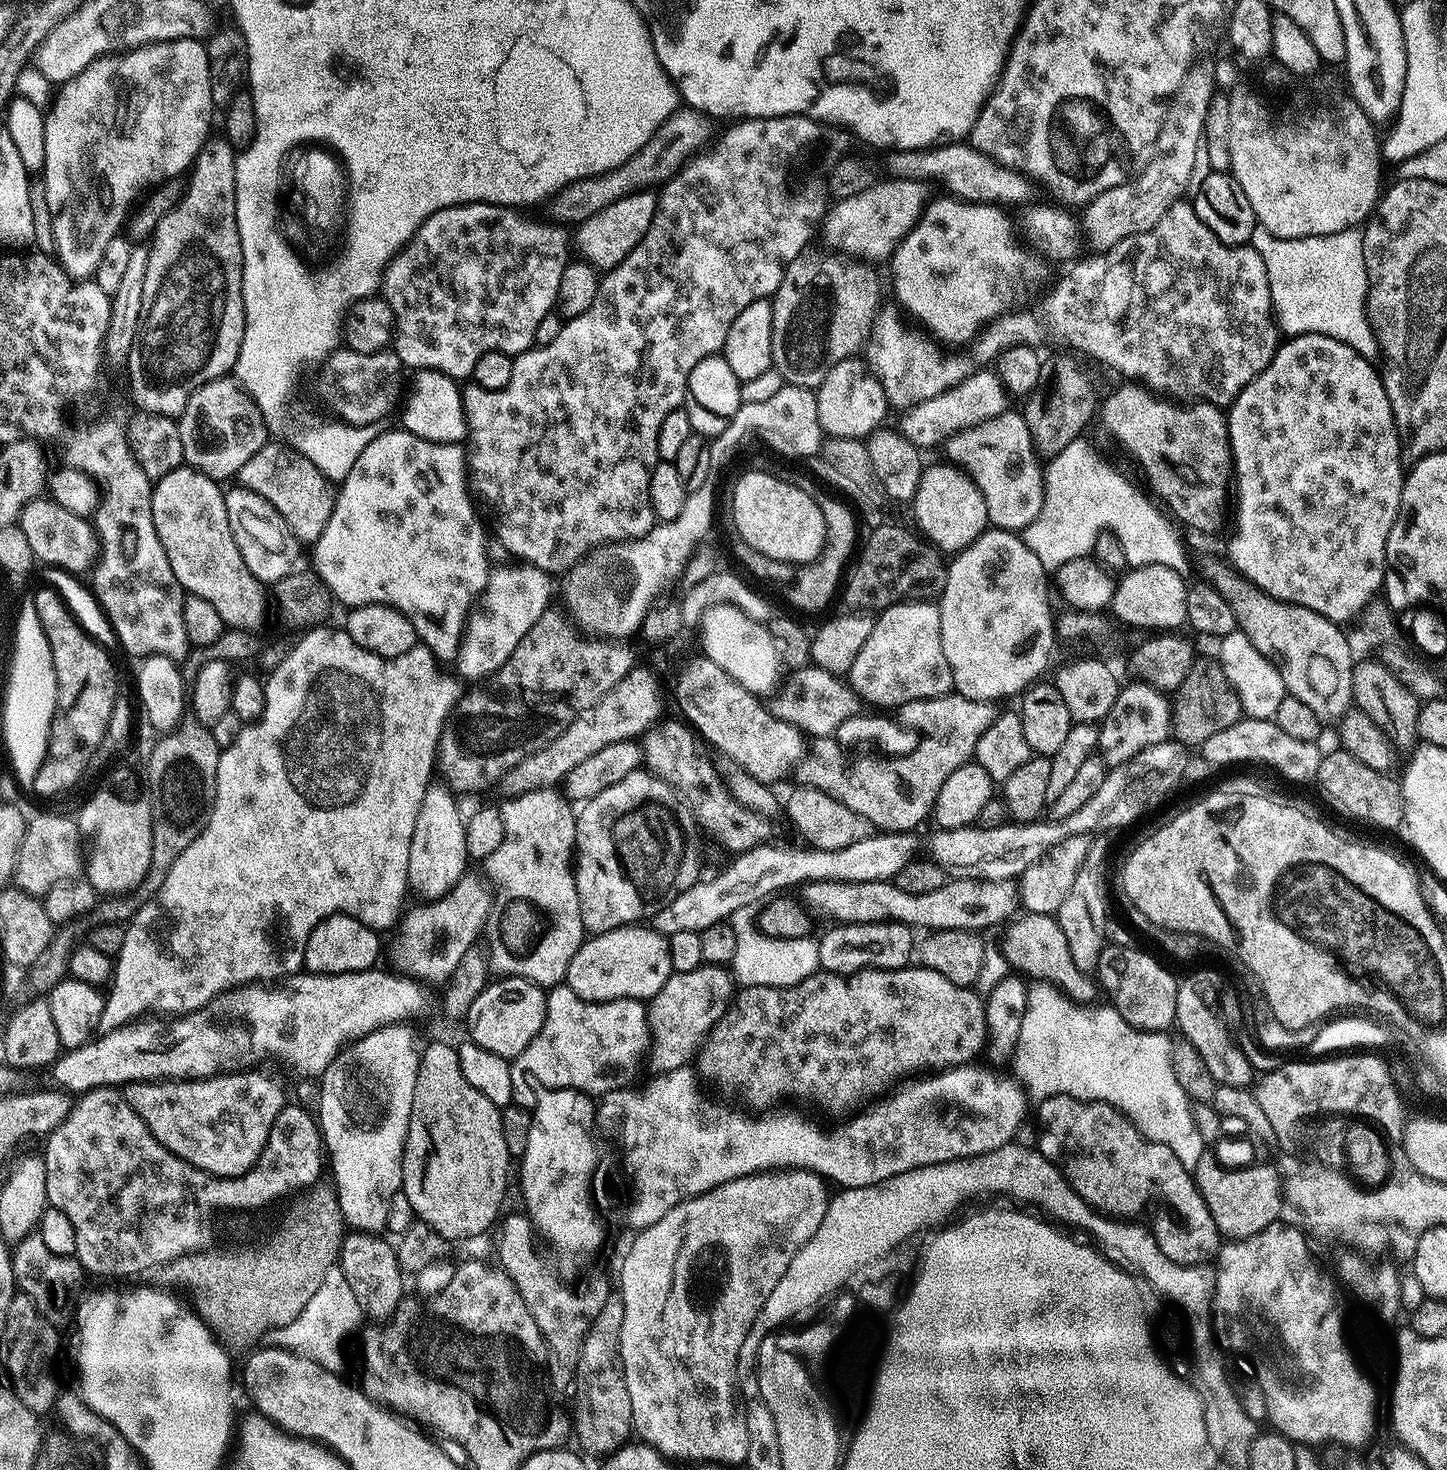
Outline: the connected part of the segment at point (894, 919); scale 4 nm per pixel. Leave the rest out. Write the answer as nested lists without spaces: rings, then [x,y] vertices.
[[[945,879],[944,885],[931,894],[906,894],[906,890],[898,890],[892,880],[878,882],[845,882],[844,880],[813,880],[801,887],[799,899],[805,909],[811,913],[818,912],[822,916],[829,916],[832,922],[842,924],[907,924],[913,930],[966,930],[979,933],[980,928],[992,928],[995,924],[1003,925],[1011,921],[1018,912],[1018,888],[1010,880],[958,880]]]

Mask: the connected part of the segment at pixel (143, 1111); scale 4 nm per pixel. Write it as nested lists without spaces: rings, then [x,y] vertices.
[[[260,1070],[206,1080],[136,1080],[123,1085],[125,1102],[166,1150],[212,1176],[241,1176],[258,1163],[270,1126],[284,1109],[284,1092]]]

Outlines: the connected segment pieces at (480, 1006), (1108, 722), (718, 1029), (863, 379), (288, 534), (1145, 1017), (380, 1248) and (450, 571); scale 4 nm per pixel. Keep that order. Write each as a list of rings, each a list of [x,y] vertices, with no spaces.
[[[520,976],[493,979],[484,985],[478,998],[474,998],[474,1006],[470,1006],[466,1017],[467,1039],[511,1062],[530,1046],[534,1034],[542,1030],[547,1001],[545,989],[532,980],[523,980]]]
[[[1128,682],[1121,687],[1114,706],[1110,706],[1110,714],[1099,721],[1100,743],[1098,755],[1108,768],[1117,768],[1134,754],[1146,750],[1150,746],[1158,746],[1158,742],[1169,739],[1172,730],[1172,706],[1169,697],[1149,684]]]
[[[919,966],[895,968],[894,970],[864,968],[860,972],[851,972],[849,976],[839,976],[833,972],[817,970],[812,976],[807,976],[802,982],[789,988],[771,988],[770,986],[750,984],[741,987],[733,995],[732,1002],[728,1005],[728,1011],[725,1012],[724,1017],[704,1037],[694,1060],[694,1068],[701,1081],[703,1079],[713,1080],[726,1095],[737,1096],[745,1104],[743,1107],[748,1110],[754,1110],[750,1108],[768,1110],[776,1106],[771,1106],[771,1104],[776,1104],[779,1100],[809,1100],[810,1103],[817,1104],[822,1111],[833,1112],[836,1116],[842,1115],[843,1112],[852,1114],[865,1102],[871,1101],[873,1098],[883,1097],[889,1090],[895,1089],[901,1082],[907,1081],[917,1074],[932,1074],[937,1070],[971,1065],[975,1061],[972,1059],[979,1052],[981,1055],[985,1051],[988,1039],[986,1018],[984,1017],[984,1000],[981,997],[976,997],[974,993],[972,988],[963,988],[950,982],[950,978],[942,978],[942,974],[938,974],[938,970]]]
[[[859,357],[843,359],[831,368],[815,391],[820,428],[833,438],[865,439],[883,425],[890,410],[885,388],[867,363]]]
[[[243,486],[227,489],[224,492],[226,502],[226,514],[230,522],[230,530],[234,534],[234,542],[242,554],[242,562],[254,574],[254,578],[265,586],[275,586],[279,580],[286,578],[294,570],[292,564],[296,560],[296,548],[298,541],[296,535],[286,526],[282,514],[266,502],[254,490]]]
[[[1108,944],[1102,950],[1094,972],[1098,977],[1098,984],[1103,995],[1104,992],[1108,995],[1107,1003],[1116,1008],[1118,1014],[1122,1014],[1122,1018],[1126,1018],[1126,1022],[1130,1022],[1130,1026],[1143,1032],[1167,1033],[1168,1027],[1171,1029],[1176,1023],[1176,985],[1178,980],[1177,977],[1172,977],[1172,972],[1166,965],[1159,964],[1150,953],[1143,952],[1140,948],[1140,946],[1127,948]]]
[[[349,1231],[340,1247],[338,1261],[342,1274],[346,1274],[346,1282],[350,1282],[354,1290],[354,1298],[358,1298],[358,1306],[362,1306],[365,1317],[372,1322],[388,1321],[406,1298],[405,1272],[399,1266],[395,1247],[388,1245],[383,1238],[380,1234]]]
[[[397,430],[398,432],[384,432],[373,435],[372,441],[358,454],[358,462],[348,468],[344,480],[339,481],[338,491],[332,501],[332,513],[322,530],[322,534],[311,545],[312,564],[320,581],[332,592],[333,601],[340,600],[347,606],[357,604],[385,604],[394,610],[398,610],[414,626],[416,639],[423,647],[431,650],[441,662],[452,662],[456,659],[456,651],[460,648],[460,637],[464,633],[464,621],[470,611],[470,607],[483,593],[484,586],[488,581],[490,563],[488,564],[488,552],[484,549],[484,528],[472,509],[473,499],[470,497],[469,489],[466,487],[466,452],[459,443],[439,444],[427,441],[425,438],[415,437],[414,434]]]

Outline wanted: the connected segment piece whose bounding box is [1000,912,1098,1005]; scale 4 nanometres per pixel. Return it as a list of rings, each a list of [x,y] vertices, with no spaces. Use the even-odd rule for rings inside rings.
[[[1033,912],[1020,914],[1004,930],[1004,941],[1000,948],[1004,951],[1005,962],[1012,967],[1009,969],[1015,970],[1021,977],[1033,976],[1033,981],[1053,984],[1077,1004],[1091,1005],[1095,1001],[1092,999],[1096,992],[1098,996],[1097,981],[1083,969],[1074,966],[1074,960],[1070,958],[1070,948],[1066,946],[1066,934],[1062,934],[1062,926],[1058,926],[1055,915]]]

